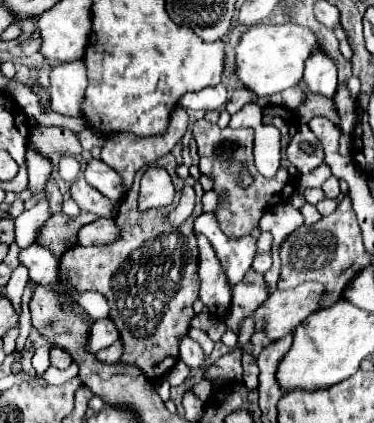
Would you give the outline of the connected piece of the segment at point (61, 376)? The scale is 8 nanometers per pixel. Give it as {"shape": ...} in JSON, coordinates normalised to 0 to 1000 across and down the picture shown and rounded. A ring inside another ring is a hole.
{"shape":[[[190,861],[190,865],[174,870],[174,875],[158,875],[158,870],[131,865],[131,875],[126,875],[115,889],[104,889],[104,894],[126,898],[131,908],[168,908],[168,903],[179,903],[179,898],[195,894],[195,889],[206,889],[206,865]]]}

